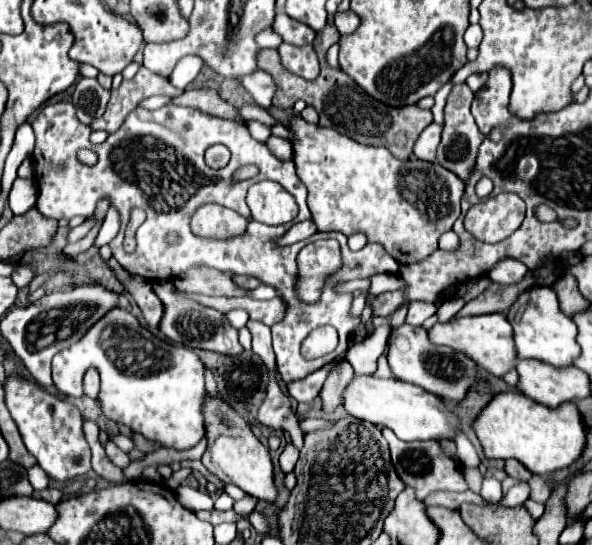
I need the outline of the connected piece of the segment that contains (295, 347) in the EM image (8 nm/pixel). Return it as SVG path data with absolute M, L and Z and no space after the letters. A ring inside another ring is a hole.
M72 103L46 105L32 119L32 129L36 133L36 147L32 153L34 171L36 171L34 179L38 183L36 209L50 219L72 219L76 215L90 217L96 205L102 199L108 199L110 205L118 209L122 223L118 235L110 241L112 257L128 273L140 275L150 283L172 281L192 267L210 267L216 271L250 275L256 277L260 283L274 287L280 299L286 303L284 319L272 325L272 341L274 341L278 373L286 383L304 379L312 371L324 367L326 363L342 355L360 325L362 317L352 315L350 311L354 293L338 293L336 285L352 279L370 279L372 275L378 273L398 273L400 265L378 243L368 243L364 249L356 253L350 251L347 237L342 235L341 238L340 232L316 232L316 235L293 245L276 243L276 239L280 239L294 223L308 219L308 205L306 205L308 191L306 185L300 183L294 163L276 159L264 143L256 141L250 135L248 129L210 129L210 127L222 127L222 121L218 117L202 115L192 107L168 105L156 111L146 111L136 107L116 133L112 133L104 143L92 145L90 141L92 129L78 121ZM212 143L224 143L232 151L230 163L222 169L210 169L204 163L204 151ZM80 147L90 147L98 153L98 163L94 167L86 167L76 159L76 151ZM60 163L64 165L64 171L56 169L56 165ZM244 165L256 165L260 169L258 175L234 183L234 173ZM264 179L278 181L286 191L294 195L300 211L293 221L279 226L250 223L242 235L236 235L234 239L228 241L198 237L190 231L190 217L196 211L196 207L204 203L218 203L224 207L232 207L240 215L246 215L246 189L250 189L250 185ZM132 207L142 207L146 211L146 221L136 231L136 251L126 253L122 249L122 239ZM168 233L178 233L180 237L178 243L168 243L166 241ZM324 238L336 239L340 243L340 248L346 249L346 261L342 271L330 277L328 283L325 283L322 299L316 305L302 305L294 297L294 281L297 281L298 272L296 258L304 245L312 243L314 239ZM320 325L334 325L338 329L340 343L332 353L308 361L300 355L300 345L308 337L308 333Z

